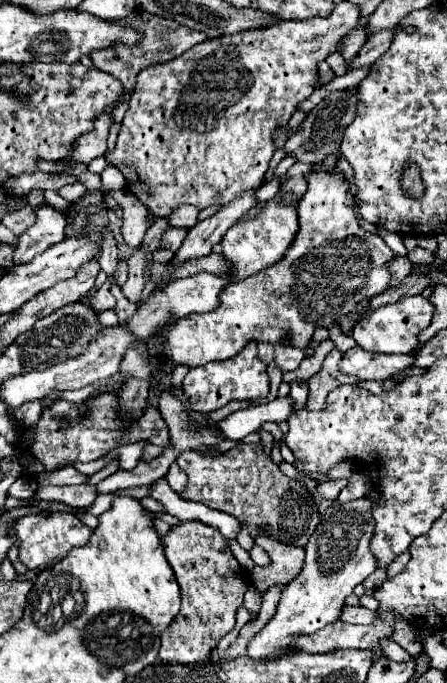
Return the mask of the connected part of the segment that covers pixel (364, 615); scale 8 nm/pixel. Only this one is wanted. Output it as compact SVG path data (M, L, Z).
M347 606L341 612L341 620L349 624L375 624L379 616L373 610L367 610L363 606Z

